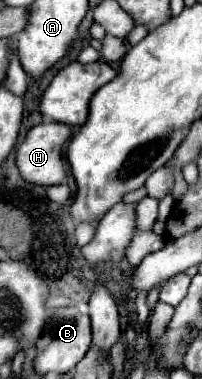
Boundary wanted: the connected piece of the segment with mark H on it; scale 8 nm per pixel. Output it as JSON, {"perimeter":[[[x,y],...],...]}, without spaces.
{"perimeter":[[[42,122],[34,128],[28,130],[24,142],[16,150],[16,166],[20,176],[36,186],[54,186],[54,184],[64,184],[66,182],[66,172],[64,172],[64,162],[62,162],[62,146],[70,138],[72,130],[66,124],[60,122]]]}

